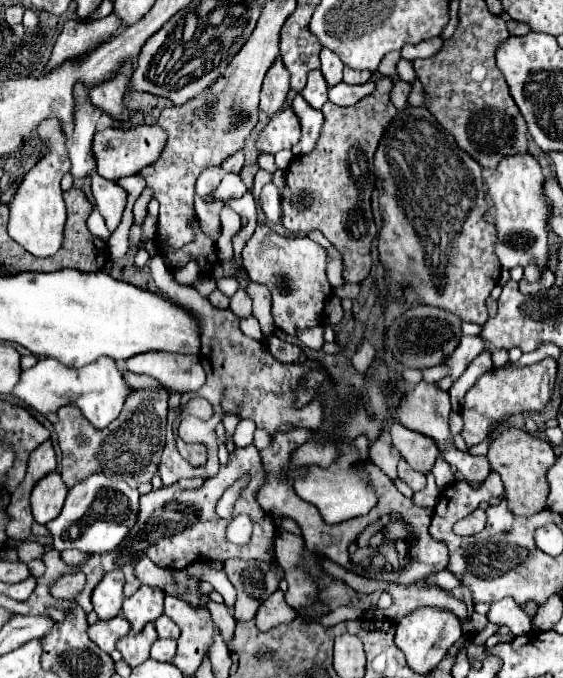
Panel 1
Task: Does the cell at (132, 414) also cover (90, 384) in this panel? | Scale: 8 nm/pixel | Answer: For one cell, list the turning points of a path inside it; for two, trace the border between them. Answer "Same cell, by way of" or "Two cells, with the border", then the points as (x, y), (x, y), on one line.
Two cells, with the border (104, 428), (118, 418), (125, 406), (126, 400), (132, 394), (135, 394), (137, 389)

